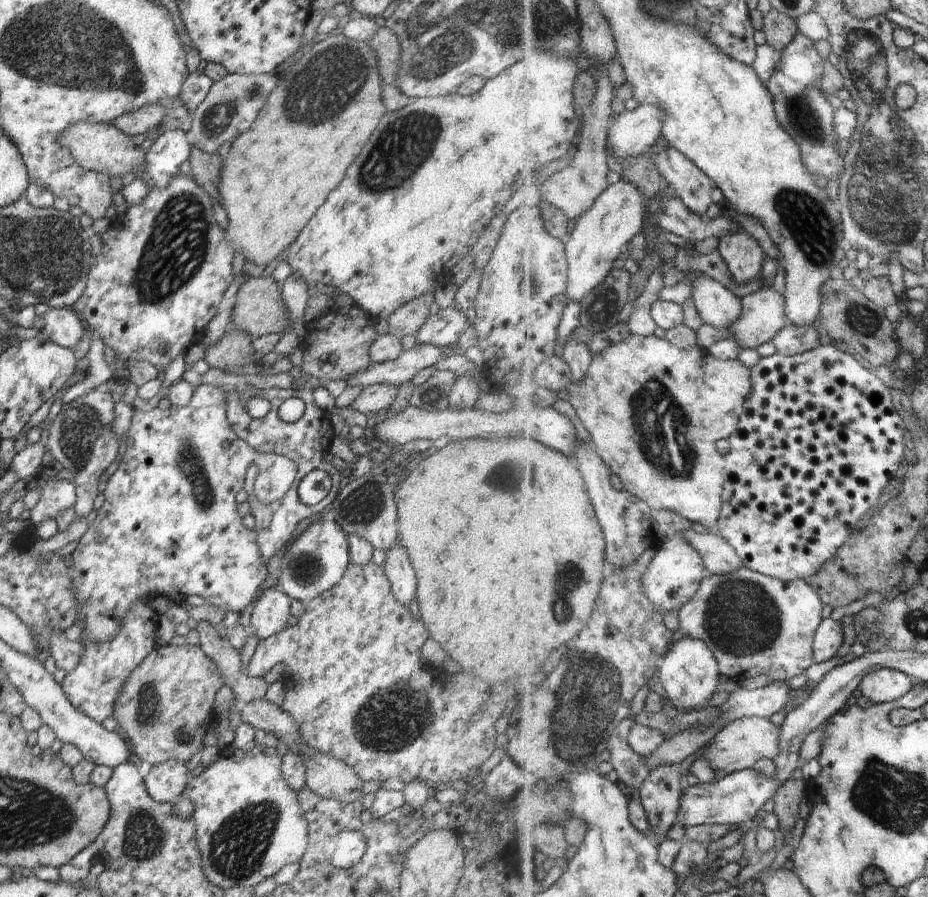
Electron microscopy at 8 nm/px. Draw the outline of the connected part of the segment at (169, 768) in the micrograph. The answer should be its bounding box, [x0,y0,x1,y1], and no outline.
[144,759,190,803]

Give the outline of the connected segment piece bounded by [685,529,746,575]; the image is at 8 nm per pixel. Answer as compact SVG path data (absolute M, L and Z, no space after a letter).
M690 529L685 535L704 555L709 574L727 575L746 567L746 563L732 543L721 534L715 535L710 532L702 534Z

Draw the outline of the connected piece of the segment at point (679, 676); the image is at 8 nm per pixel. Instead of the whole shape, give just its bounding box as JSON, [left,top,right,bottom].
[658,637,721,708]

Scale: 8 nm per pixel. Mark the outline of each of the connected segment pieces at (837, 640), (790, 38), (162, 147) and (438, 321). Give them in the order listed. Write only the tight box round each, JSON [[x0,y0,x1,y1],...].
[[815,617,845,662],[764,8,801,51],[146,129,191,188],[415,306,470,350]]

